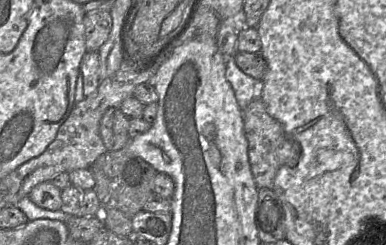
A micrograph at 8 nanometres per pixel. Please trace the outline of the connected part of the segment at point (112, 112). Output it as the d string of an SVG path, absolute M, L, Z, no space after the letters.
M109 108L100 122L100 136L109 152L118 151L128 146L129 118L119 108Z

